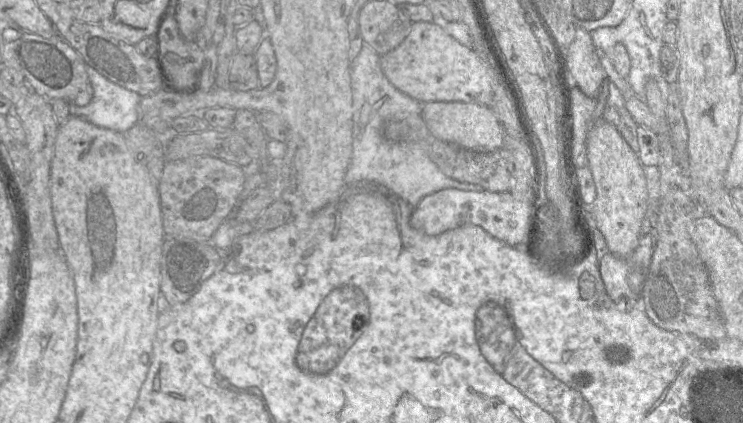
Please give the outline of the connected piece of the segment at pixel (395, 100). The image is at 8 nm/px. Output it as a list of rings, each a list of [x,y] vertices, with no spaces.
[[[364,42],[358,56],[351,62],[351,87],[353,106],[353,152],[346,171],[346,184],[370,182],[377,184],[389,193],[411,206],[412,209],[420,200],[431,193],[447,188],[456,188],[467,191],[485,191],[481,186],[463,183],[446,176],[436,164],[427,156],[425,151],[415,142],[391,142],[381,135],[382,125],[390,119],[404,120],[410,115],[421,115],[421,102],[395,88],[382,71],[380,55]]]

